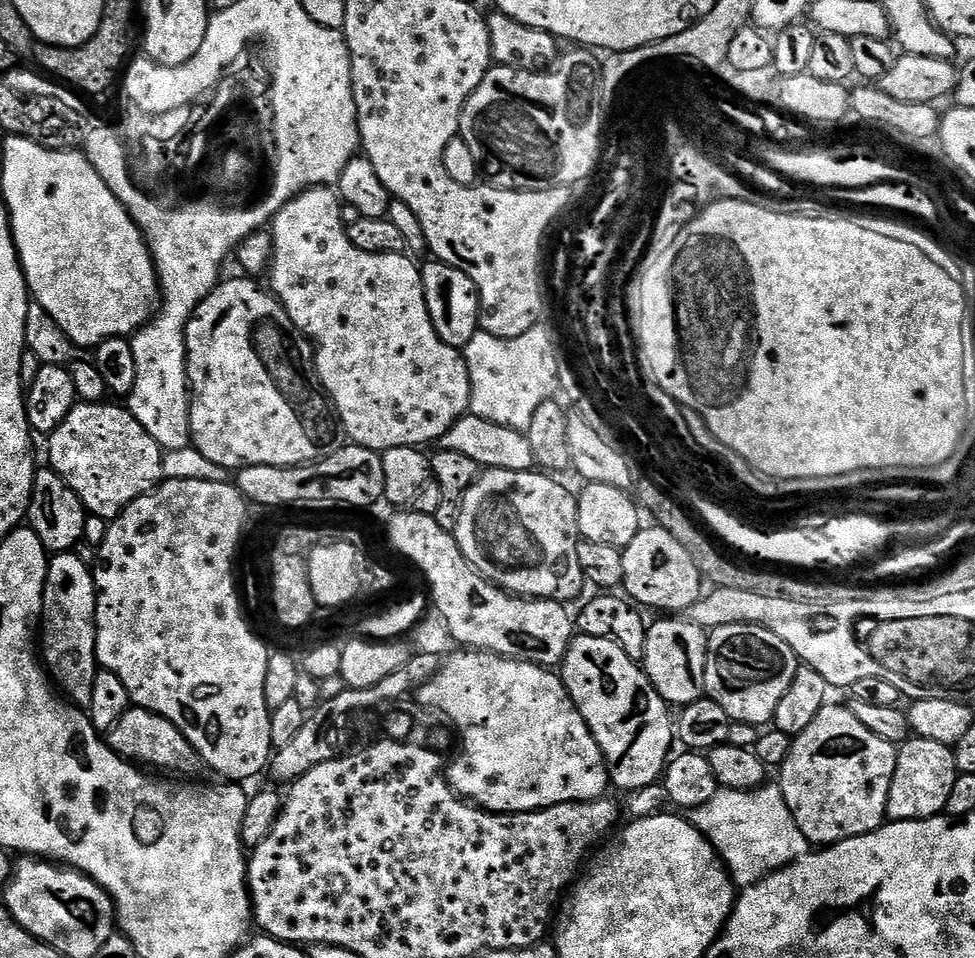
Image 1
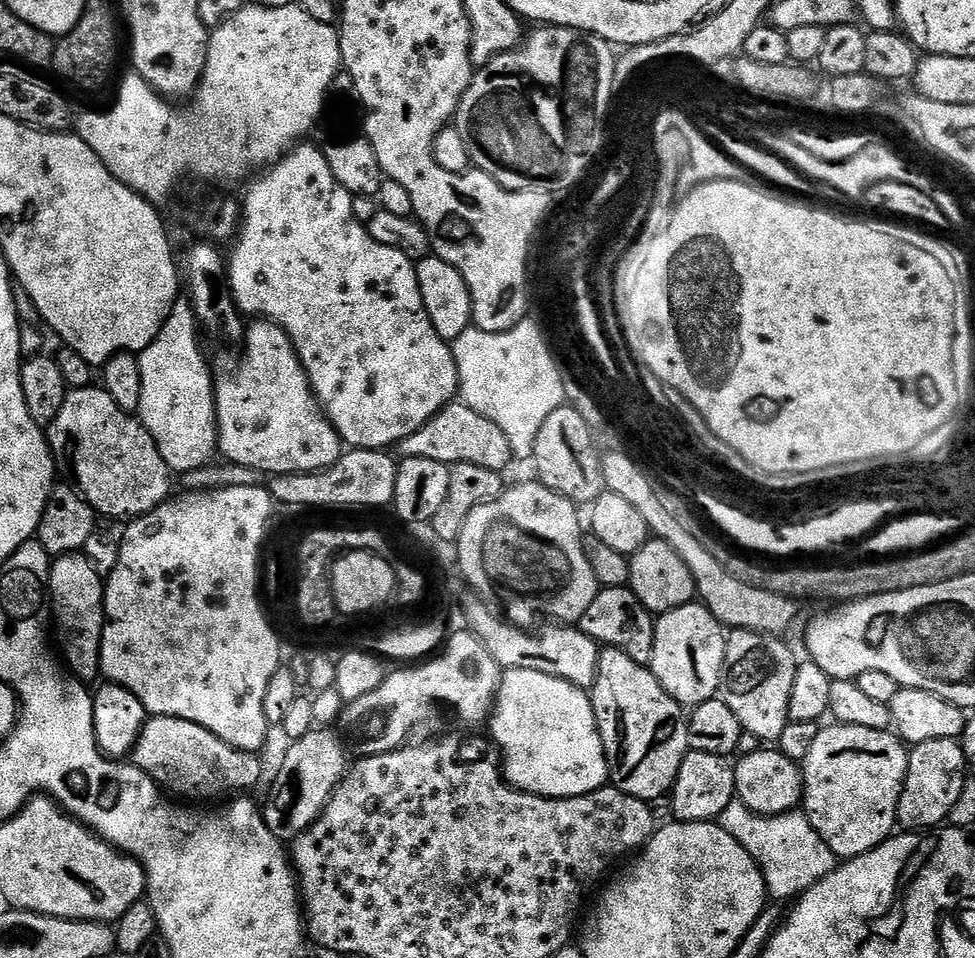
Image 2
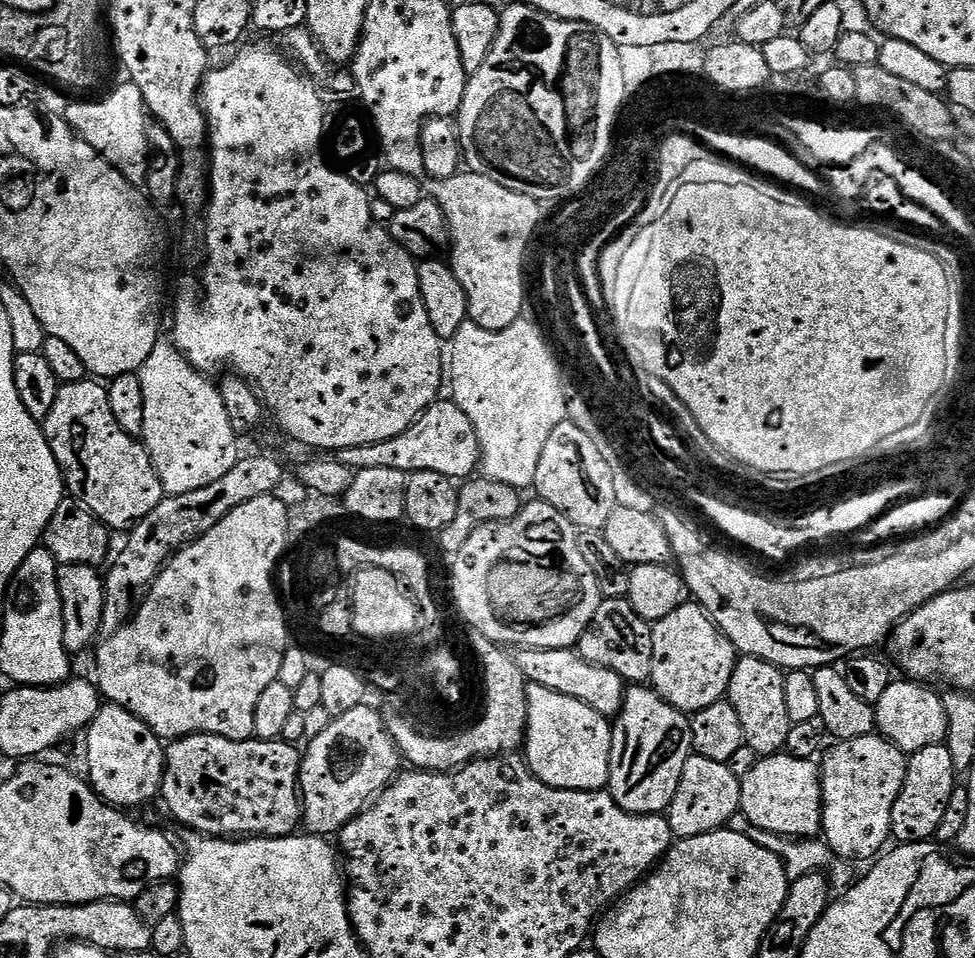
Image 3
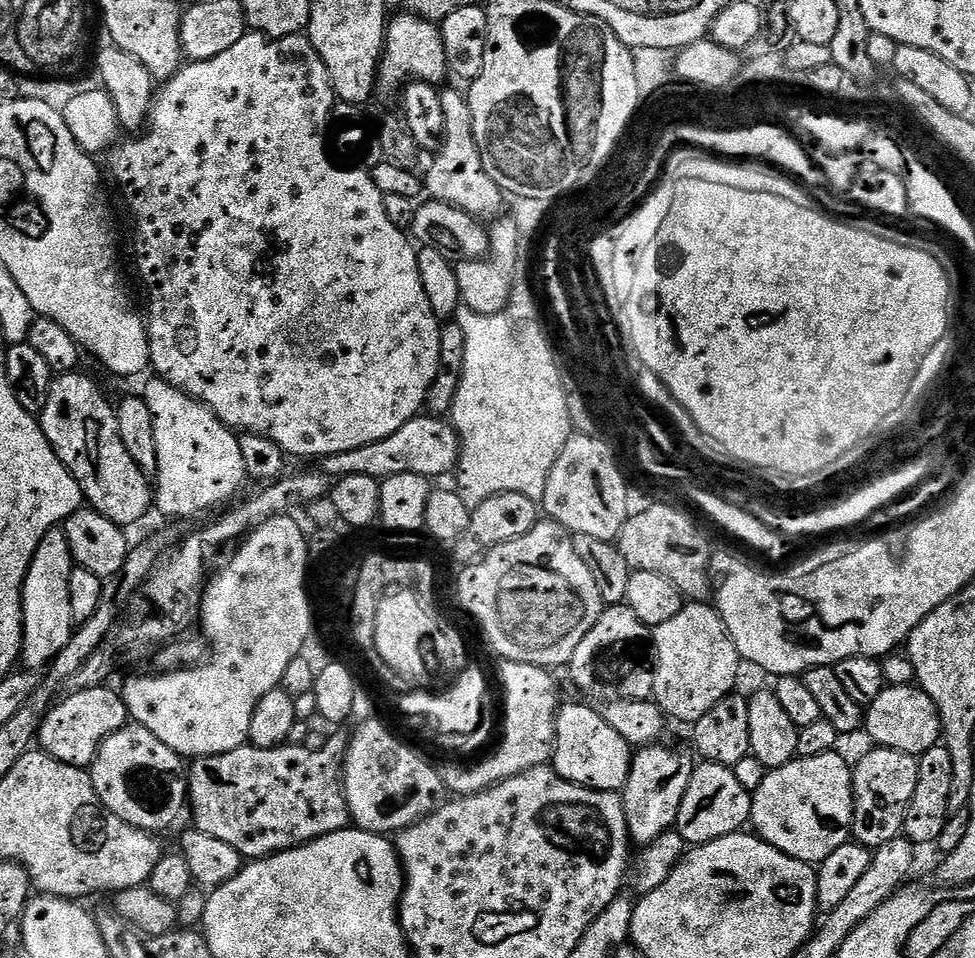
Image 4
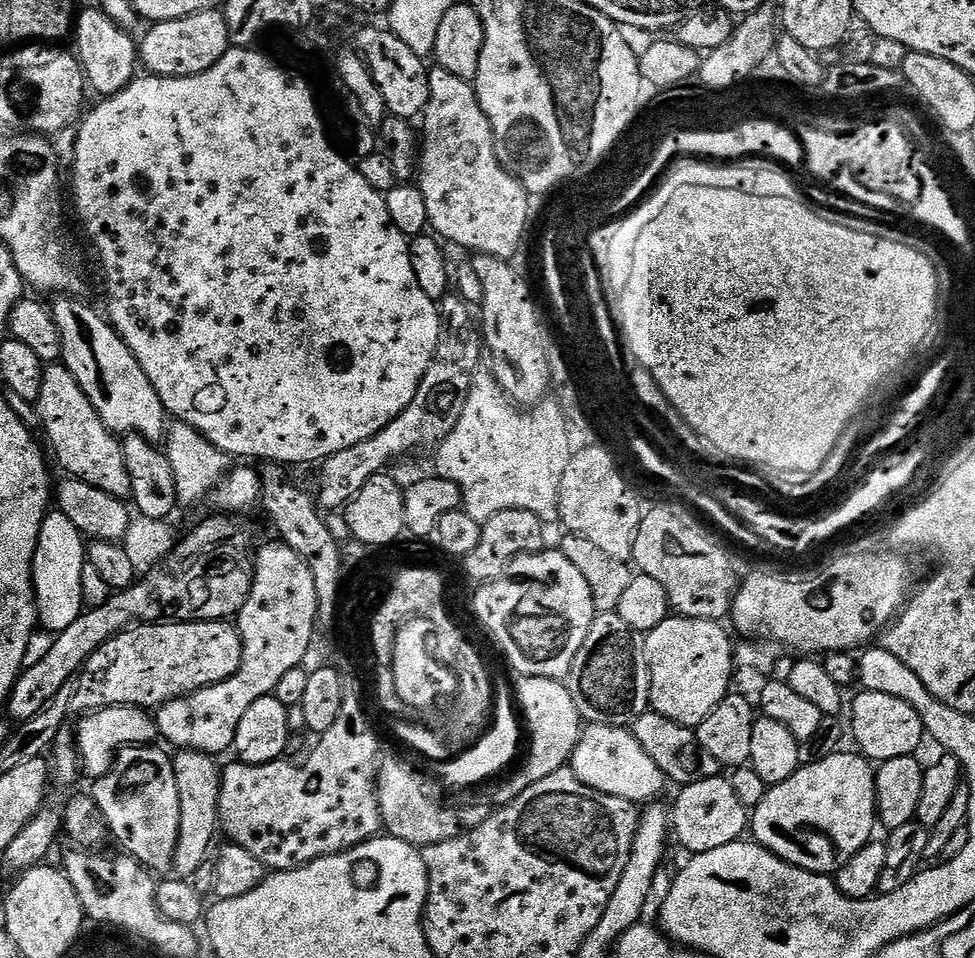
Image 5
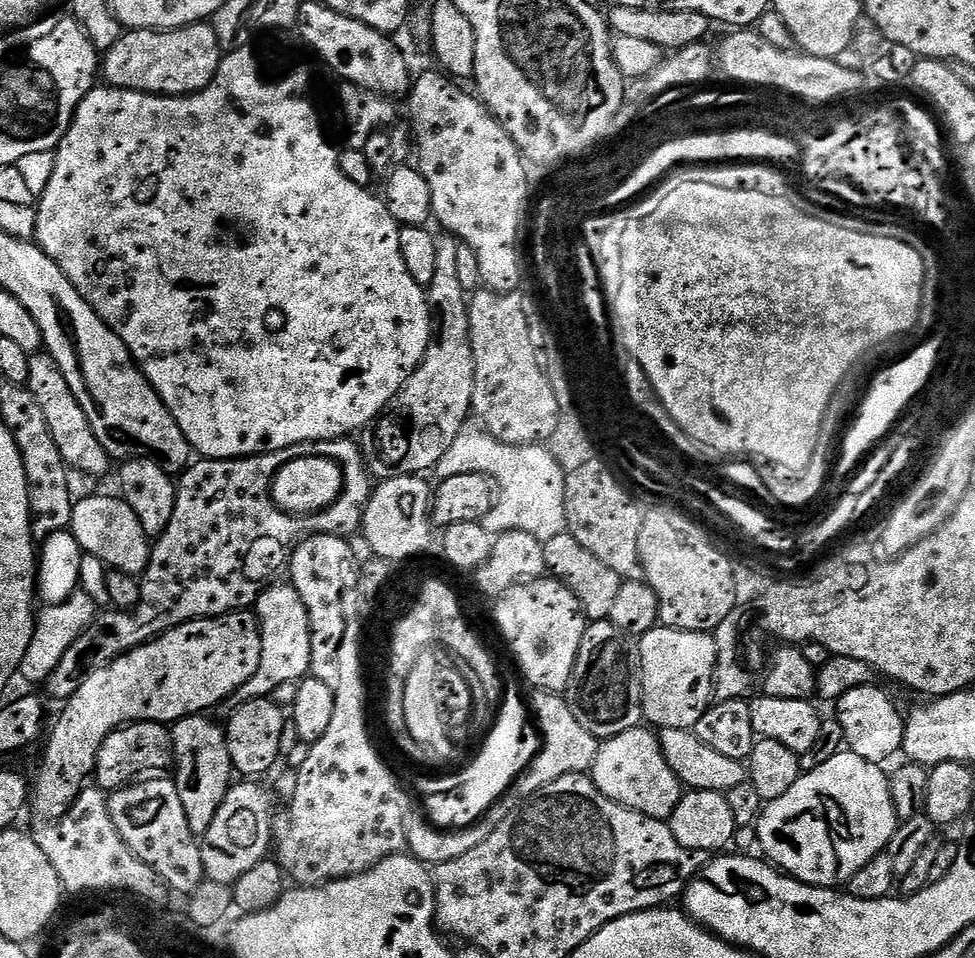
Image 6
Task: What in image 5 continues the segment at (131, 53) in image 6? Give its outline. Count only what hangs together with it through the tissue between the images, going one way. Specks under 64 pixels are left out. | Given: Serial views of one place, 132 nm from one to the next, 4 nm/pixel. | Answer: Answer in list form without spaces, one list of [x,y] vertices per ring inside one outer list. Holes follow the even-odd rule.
[[[211,8],[186,18],[162,20],[151,25],[152,28],[138,44],[138,60],[145,64],[153,76],[166,78],[186,78],[210,70],[232,47],[230,30],[226,26],[223,11]]]

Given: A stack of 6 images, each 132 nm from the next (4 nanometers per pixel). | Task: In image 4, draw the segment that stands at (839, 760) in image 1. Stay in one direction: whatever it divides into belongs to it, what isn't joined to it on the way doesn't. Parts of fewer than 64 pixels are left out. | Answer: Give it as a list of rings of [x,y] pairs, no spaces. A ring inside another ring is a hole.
[[[879,746],[871,749],[852,768],[851,839],[869,850],[897,839],[904,826],[904,809],[914,794],[918,780],[917,757]]]

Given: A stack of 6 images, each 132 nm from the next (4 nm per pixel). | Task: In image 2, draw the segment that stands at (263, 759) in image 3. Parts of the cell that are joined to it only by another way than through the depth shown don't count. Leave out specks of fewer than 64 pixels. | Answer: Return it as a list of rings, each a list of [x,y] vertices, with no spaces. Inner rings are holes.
[[[153,716],[145,719],[144,729],[140,731],[138,742],[132,748],[130,760],[165,793],[171,794],[173,797],[181,796],[184,799],[181,801],[192,802],[188,800],[220,800],[223,796],[232,798],[237,794],[251,793],[248,791],[258,787],[260,779],[264,776],[264,764],[259,760],[260,758],[257,753],[243,752],[222,742],[222,738],[210,734],[210,730],[206,730],[206,726],[201,724],[186,722],[182,718]]]

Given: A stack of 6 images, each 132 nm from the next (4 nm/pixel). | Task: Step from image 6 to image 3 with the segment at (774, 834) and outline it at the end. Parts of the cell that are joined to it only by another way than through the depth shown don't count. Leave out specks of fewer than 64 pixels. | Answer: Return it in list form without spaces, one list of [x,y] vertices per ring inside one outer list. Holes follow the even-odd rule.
[[[777,754],[774,756],[766,756],[755,761],[757,764],[749,770],[748,773],[743,773],[740,781],[740,812],[754,826],[758,826],[767,832],[773,832],[779,836],[789,838],[816,838],[821,835],[822,825],[824,823],[824,787],[820,784],[822,775],[821,769],[818,767],[816,760],[803,760],[802,758],[794,758],[787,754]]]

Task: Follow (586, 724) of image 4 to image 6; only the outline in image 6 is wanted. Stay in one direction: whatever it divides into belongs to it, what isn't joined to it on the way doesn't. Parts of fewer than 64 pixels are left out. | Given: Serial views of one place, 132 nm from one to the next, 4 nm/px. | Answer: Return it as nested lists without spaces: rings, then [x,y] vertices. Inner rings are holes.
[[[648,726],[631,728],[603,741],[590,775],[606,798],[655,820],[667,821],[682,795],[682,783],[664,757],[659,735]]]

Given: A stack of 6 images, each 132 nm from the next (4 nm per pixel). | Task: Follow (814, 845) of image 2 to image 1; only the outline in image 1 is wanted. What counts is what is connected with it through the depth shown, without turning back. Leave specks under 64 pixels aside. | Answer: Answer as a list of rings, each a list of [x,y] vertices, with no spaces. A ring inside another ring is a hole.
[[[768,782],[749,791],[720,788],[710,802],[691,809],[690,819],[715,848],[741,889],[765,880],[771,872],[779,872],[810,851],[808,839],[798,830],[798,822],[794,822],[794,814],[775,783]]]

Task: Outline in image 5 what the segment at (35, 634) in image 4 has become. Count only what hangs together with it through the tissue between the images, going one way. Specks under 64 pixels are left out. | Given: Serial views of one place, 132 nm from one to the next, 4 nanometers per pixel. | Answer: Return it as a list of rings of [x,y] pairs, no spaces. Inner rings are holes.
[[[63,510],[49,511],[44,517],[38,546],[32,559],[32,589],[36,592],[36,618],[39,627],[51,634],[65,632],[86,610],[82,598],[82,570],[86,563],[86,537],[70,522]]]

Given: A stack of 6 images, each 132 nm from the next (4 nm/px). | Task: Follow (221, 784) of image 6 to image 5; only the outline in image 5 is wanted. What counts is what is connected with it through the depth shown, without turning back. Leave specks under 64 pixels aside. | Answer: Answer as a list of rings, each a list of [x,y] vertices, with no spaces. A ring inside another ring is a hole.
[[[185,748],[175,753],[172,765],[174,778],[178,782],[178,846],[174,848],[171,871],[180,878],[192,878],[203,864],[209,863],[212,843],[218,836],[220,811],[218,798],[220,797],[221,765],[217,757],[206,752],[196,752],[193,748]]]

